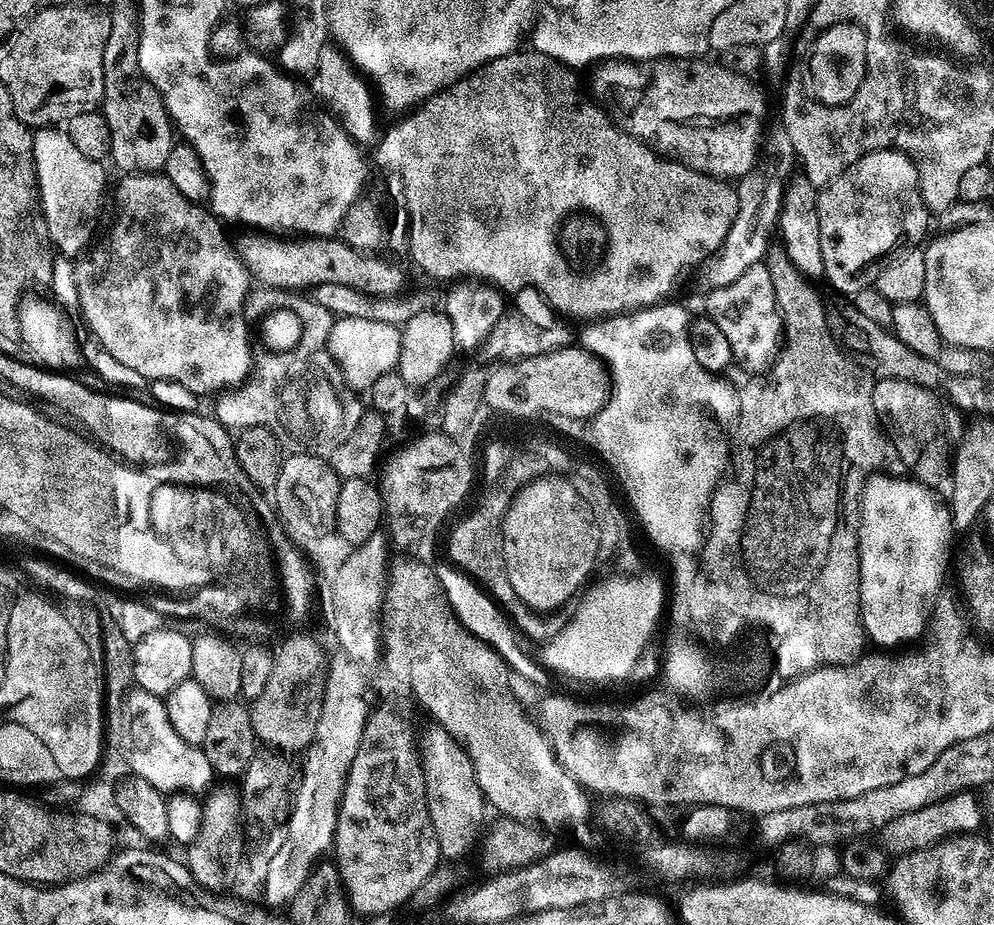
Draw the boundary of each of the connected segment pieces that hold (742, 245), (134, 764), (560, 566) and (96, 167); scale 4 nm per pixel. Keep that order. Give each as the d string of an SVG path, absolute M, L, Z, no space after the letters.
M776 130L769 140L767 137L766 148L767 151L769 148L772 153L768 157L765 155L755 169L741 176L735 185L738 194L738 214L724 239L724 247L714 257L716 265L712 268L711 283L715 288L730 286L730 282L734 282L734 278L742 278L742 274L746 274L750 266L761 263L767 257L768 249L777 235L780 211L786 191L784 176L793 175L792 164L794 168L796 151L790 142L790 134L782 130Z
M133 687L124 697L118 709L118 715L120 715L120 736L124 739L120 744L120 752L124 755L125 762L128 763L127 771L131 775L146 778L146 782L150 782L150 786L154 786L159 792L165 794L201 794L200 792L204 794L213 787L214 773L210 766L210 758L206 758L203 747L178 738L178 734L170 726L166 706L161 697Z
M560 474L541 476L532 480L525 488L515 493L512 505L506 508L502 516L502 547L504 565L510 578L510 586L514 586L514 594L526 602L528 608L541 614L552 614L564 603L571 601L576 595L577 585L592 564L596 550L596 532L594 522L590 520L589 507L582 497L576 493L575 486L569 479Z
M56 126L35 129L32 149L36 183L40 185L40 211L44 214L52 247L61 256L79 257L93 243L92 231L96 228L100 203L104 200L104 187L108 184L105 165L94 158L86 158L86 154L81 154L74 142L70 142L67 131Z

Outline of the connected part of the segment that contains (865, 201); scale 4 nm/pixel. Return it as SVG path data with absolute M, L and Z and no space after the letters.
M880 148L858 158L858 162L819 189L816 209L822 238L823 279L848 298L875 285L872 262L919 245L929 235L930 213L920 193L919 167L899 148Z

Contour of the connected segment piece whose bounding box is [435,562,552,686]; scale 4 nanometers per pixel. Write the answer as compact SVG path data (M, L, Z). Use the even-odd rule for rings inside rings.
M448 562L443 563L435 565L435 576L438 578L440 588L446 594L447 602L455 616L458 617L460 624L466 626L480 641L490 645L506 661L509 669L515 675L517 673L520 677L536 686L544 686L549 680L552 680L551 673L545 670L537 659L534 659L531 655L529 657L521 650L516 640L515 627L510 623L509 617L499 608L495 600L473 578L465 575L455 565Z

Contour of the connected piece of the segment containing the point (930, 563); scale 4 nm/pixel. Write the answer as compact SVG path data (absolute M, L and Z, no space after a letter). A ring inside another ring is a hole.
M877 474L868 480L867 486L864 488L864 498L860 511L860 541L858 542L858 550L860 551L860 617L864 623L864 634L869 641L872 640L877 644L880 650L896 650L899 644L908 644L911 640L916 640L925 635L926 629L929 627L932 618L932 608L936 605L936 599L941 588L945 587L946 580L944 575L948 572L948 555L952 552L952 536L954 537L954 529L952 526L952 510L947 503L944 504L939 500L937 493L929 488L927 484L921 484L915 478L907 478L908 480L899 480L896 476L884 476L885 474Z

